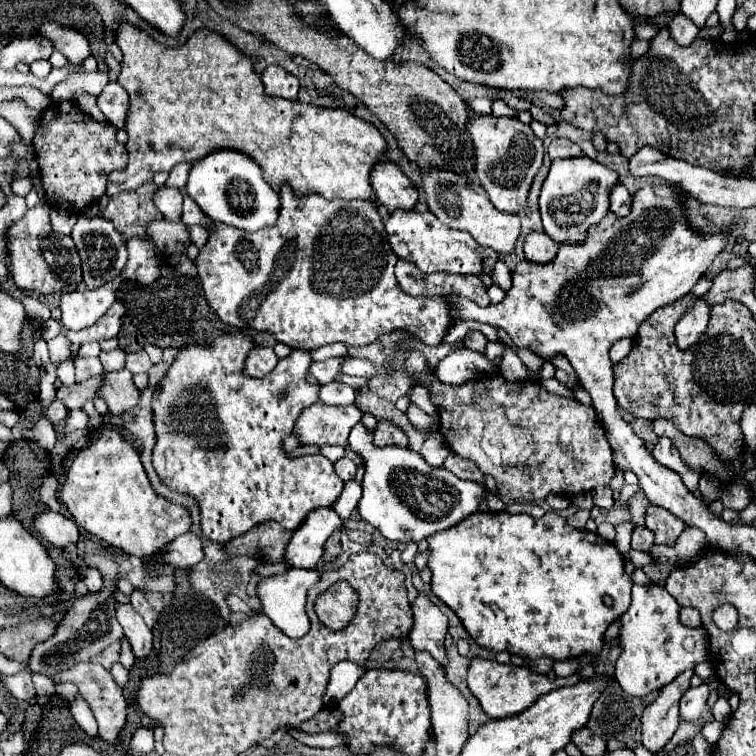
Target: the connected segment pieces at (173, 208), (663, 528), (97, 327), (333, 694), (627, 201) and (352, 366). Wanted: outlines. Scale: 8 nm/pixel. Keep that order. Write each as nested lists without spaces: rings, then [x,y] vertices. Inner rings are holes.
[[[158,188],[154,192],[154,204],[162,212],[162,216],[170,222],[182,218],[182,190],[172,188]]]
[[[658,506],[648,508],[646,526],[654,532],[656,544],[664,544],[664,546],[674,546],[678,536],[686,528],[686,524],[680,518],[676,518],[674,514],[670,514],[668,510],[658,508]]]
[[[116,302],[94,326],[84,328],[80,332],[66,330],[66,336],[70,338],[72,344],[78,344],[78,346],[82,346],[86,342],[100,342],[106,338],[114,338],[120,332],[122,314],[124,314],[124,306],[122,306],[122,302]]]
[[[338,662],[332,668],[332,674],[328,678],[328,686],[326,686],[326,694],[324,694],[324,706],[330,702],[340,702],[354,686],[356,682],[364,676],[366,666],[354,664],[354,662]]]
[[[622,184],[614,186],[612,196],[610,196],[610,210],[612,210],[616,216],[624,218],[624,216],[628,216],[630,206],[632,206],[632,196],[630,196],[630,192],[628,192]]]
[[[350,358],[348,362],[344,362],[342,374],[348,374],[348,376],[376,376],[376,366],[372,366],[372,362],[368,360],[360,360],[360,358]]]

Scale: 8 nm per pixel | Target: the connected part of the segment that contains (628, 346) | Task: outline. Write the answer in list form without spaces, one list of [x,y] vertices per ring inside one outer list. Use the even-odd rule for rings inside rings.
[[[622,338],[622,340],[618,340],[618,342],[610,348],[610,360],[616,364],[616,362],[620,362],[622,358],[626,358],[630,350],[632,350],[632,338]]]

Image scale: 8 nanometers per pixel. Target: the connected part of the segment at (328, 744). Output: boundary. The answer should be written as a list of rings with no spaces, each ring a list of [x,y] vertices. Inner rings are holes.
[[[280,726],[280,730],[286,730],[294,740],[306,744],[306,746],[314,746],[314,748],[336,748],[336,746],[342,746],[346,744],[346,738],[334,734],[334,732],[324,732],[324,734],[306,734],[306,732],[300,732],[298,728],[290,728],[290,726]]]

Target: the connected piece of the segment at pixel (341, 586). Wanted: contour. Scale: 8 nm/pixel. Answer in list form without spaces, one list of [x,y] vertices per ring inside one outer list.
[[[336,582],[316,598],[316,614],[330,630],[344,628],[356,614],[358,598],[348,582]]]

